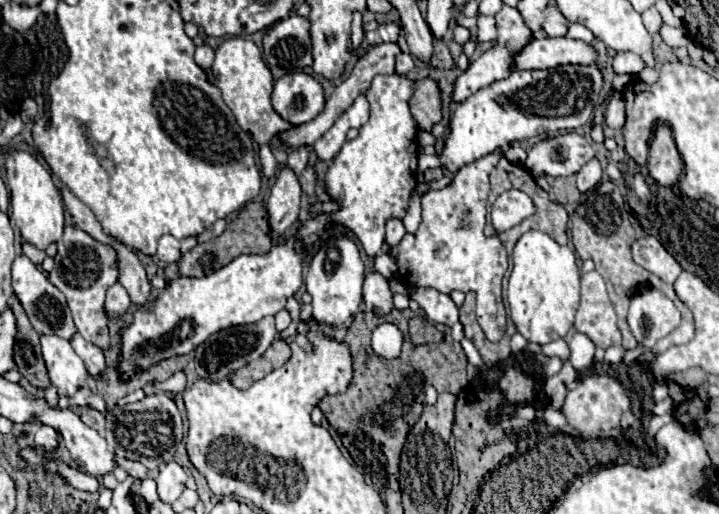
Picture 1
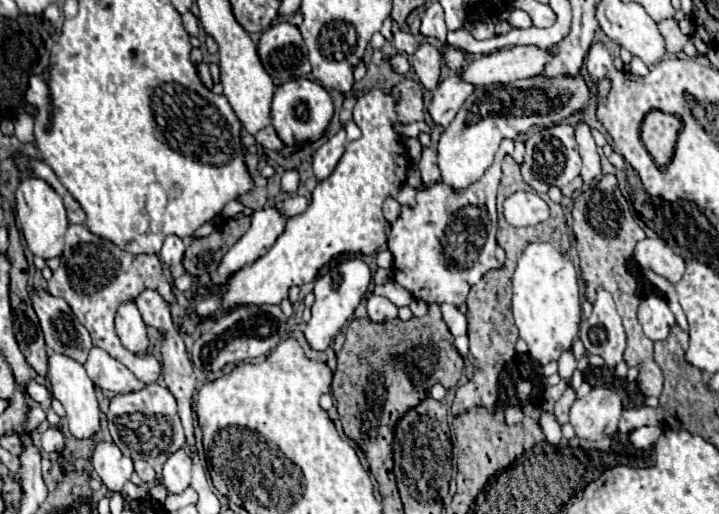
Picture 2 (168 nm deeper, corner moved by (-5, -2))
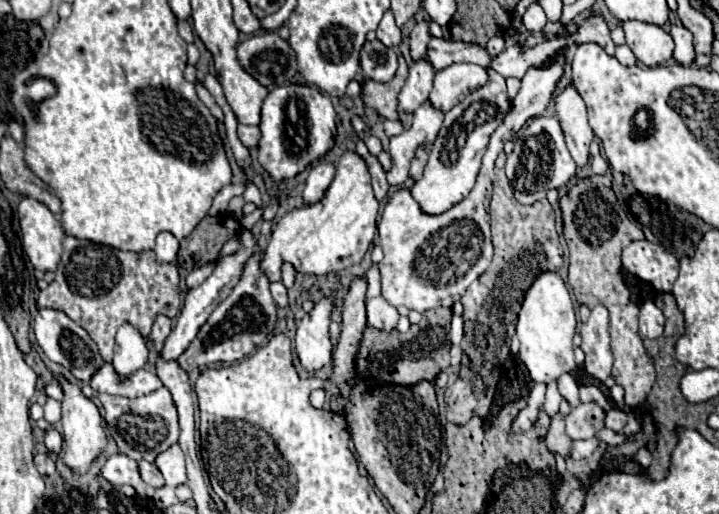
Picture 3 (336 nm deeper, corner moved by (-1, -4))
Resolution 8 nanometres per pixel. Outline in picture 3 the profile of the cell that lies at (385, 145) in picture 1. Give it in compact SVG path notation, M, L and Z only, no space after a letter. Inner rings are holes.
M344 152L336 166L336 176L322 200L294 208L274 224L272 238L260 258L260 270L270 282L282 280L282 264L294 264L294 270L306 276L324 276L358 264L376 236L378 200L372 194L370 172L364 158L356 152Z

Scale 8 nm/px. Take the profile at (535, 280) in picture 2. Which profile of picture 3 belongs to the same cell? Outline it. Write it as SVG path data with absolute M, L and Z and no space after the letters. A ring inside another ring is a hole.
M542 272L530 284L520 314L516 322L516 334L520 338L520 360L526 364L530 378L534 382L548 384L550 380L558 380L562 372L570 372L576 368L572 338L576 332L576 314L572 306L570 292L558 272Z

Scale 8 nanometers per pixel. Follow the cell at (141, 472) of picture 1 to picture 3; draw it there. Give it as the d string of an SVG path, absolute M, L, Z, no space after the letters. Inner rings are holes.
M140 460L140 462L138 462L138 468L140 468L140 478L142 478L146 484L150 484L150 486L154 486L154 488L164 484L164 478L162 478L162 474L158 472L156 464L150 464L150 462L146 462L146 460Z

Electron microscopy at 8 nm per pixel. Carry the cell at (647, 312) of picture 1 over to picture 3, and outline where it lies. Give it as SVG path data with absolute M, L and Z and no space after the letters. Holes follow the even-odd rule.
M646 300L640 306L638 323L642 340L658 338L664 332L664 314L652 300Z

